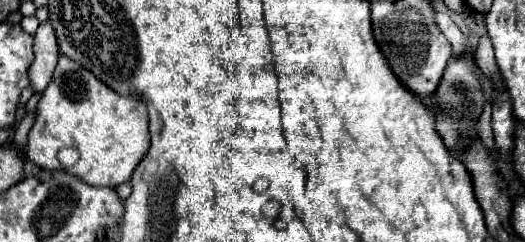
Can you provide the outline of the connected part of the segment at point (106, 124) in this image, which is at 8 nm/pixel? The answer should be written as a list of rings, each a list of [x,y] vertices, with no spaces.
[[[59,57],[53,79],[37,103],[35,123],[27,137],[27,159],[39,169],[71,173],[87,185],[117,187],[131,179],[133,169],[139,165],[147,149],[147,107],[135,97],[115,95],[115,91],[107,89],[107,85],[103,85],[93,73],[87,73],[81,65],[75,65],[75,61],[67,61],[67,57]]]

